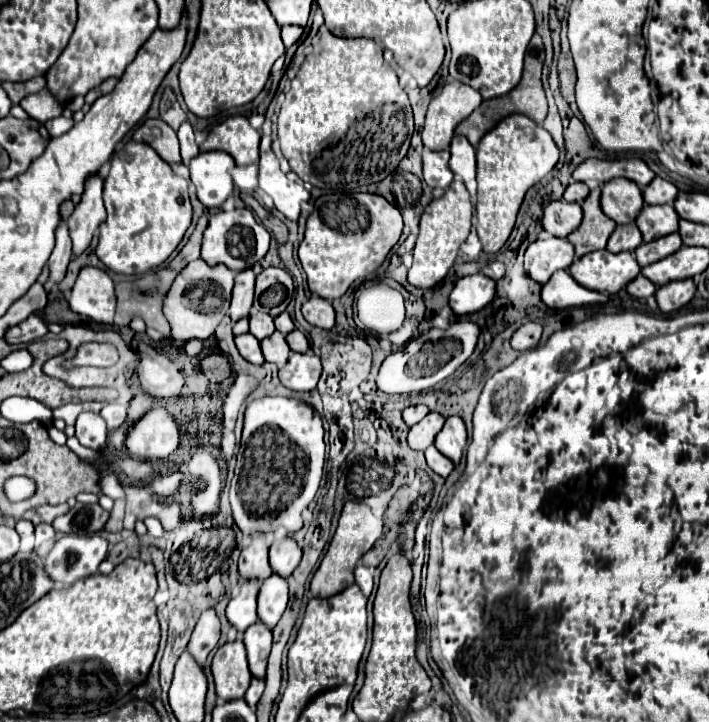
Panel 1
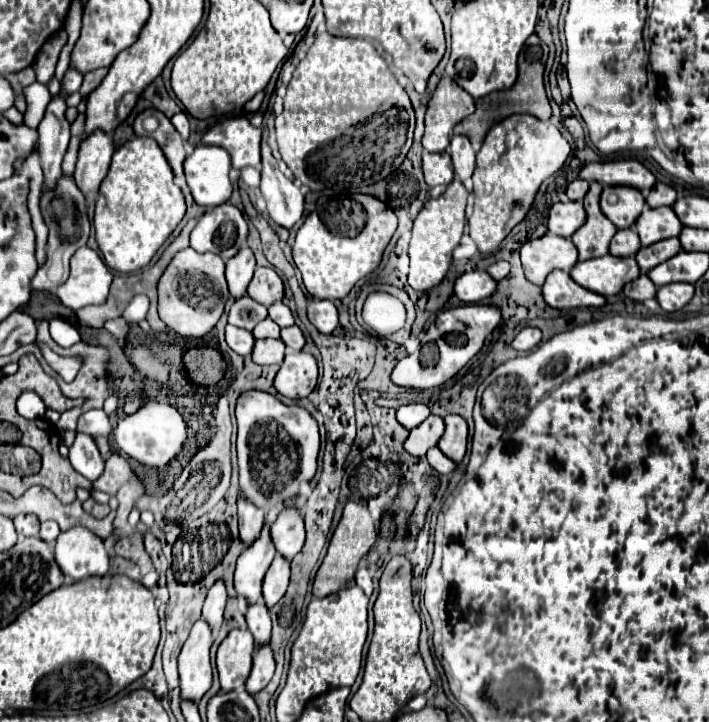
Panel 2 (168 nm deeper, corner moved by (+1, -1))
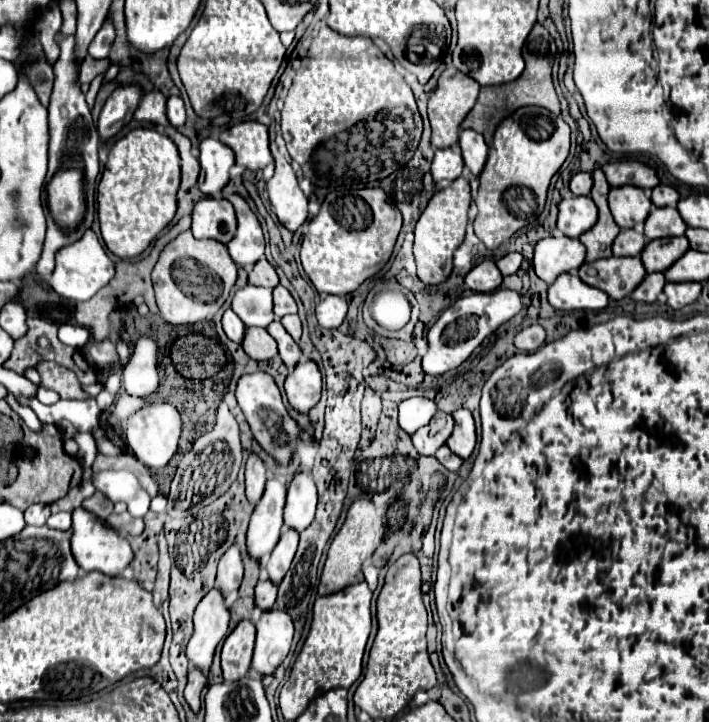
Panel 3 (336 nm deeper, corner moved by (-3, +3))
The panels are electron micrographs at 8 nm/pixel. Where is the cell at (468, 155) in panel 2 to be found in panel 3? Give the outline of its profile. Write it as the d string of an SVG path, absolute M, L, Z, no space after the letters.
M463 129L459 135L459 147L463 153L465 167L473 175L479 175L487 161L487 145L483 141L483 135L477 131L471 131L471 129Z

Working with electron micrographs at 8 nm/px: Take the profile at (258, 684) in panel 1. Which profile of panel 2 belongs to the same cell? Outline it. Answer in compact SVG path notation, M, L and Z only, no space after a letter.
M259 645L253 653L253 669L251 675L247 679L247 689L251 695L259 693L263 687L267 687L267 683L271 681L275 673L275 655L271 645Z

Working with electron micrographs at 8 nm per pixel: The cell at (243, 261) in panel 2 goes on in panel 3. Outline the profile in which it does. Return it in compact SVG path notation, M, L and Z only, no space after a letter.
M225 195L225 197L233 203L237 211L237 221L239 221L237 233L233 241L227 245L229 255L241 269L251 269L263 257L263 249L265 249L261 225L255 213L239 195Z

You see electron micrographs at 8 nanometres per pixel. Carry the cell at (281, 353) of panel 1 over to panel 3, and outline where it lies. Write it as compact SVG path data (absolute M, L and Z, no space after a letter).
M247 329L245 341L241 345L255 361L269 361L277 355L277 343L265 329Z

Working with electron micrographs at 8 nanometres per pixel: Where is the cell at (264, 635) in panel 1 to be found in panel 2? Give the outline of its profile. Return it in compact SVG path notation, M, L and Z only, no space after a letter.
M257 601L257 605L249 605L245 617L249 631L255 637L255 643L265 645L271 639L271 617L267 605L263 601Z

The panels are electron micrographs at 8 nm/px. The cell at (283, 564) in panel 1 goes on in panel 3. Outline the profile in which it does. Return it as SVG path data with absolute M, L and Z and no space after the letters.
M307 473L295 475L295 479L287 489L287 503L283 515L285 529L303 533L315 517L315 505L317 505L317 487L313 479Z

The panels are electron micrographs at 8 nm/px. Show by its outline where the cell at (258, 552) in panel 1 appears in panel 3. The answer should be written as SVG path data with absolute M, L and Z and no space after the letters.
M251 455L247 459L247 471L245 471L245 495L247 495L251 505L257 505L259 499L263 497L265 483L267 483L265 465L263 465L263 461L259 457Z

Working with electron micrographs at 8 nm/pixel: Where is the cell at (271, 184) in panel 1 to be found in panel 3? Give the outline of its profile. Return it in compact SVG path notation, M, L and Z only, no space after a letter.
M275 145L271 153L275 159L275 173L267 181L269 201L271 201L273 213L277 215L279 223L287 227L291 233L295 233L307 219L307 197L303 195L291 165L277 151Z

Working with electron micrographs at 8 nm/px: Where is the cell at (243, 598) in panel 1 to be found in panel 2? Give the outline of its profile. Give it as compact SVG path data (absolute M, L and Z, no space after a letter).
M265 521L261 529L261 537L257 537L253 545L247 545L243 549L235 569L235 589L239 595L247 597L249 605L261 599L261 583L275 553L277 551L273 549L273 541L269 537L269 523Z

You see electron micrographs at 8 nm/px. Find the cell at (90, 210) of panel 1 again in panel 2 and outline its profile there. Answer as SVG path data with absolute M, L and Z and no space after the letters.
M97 129L83 139L75 163L75 181L85 195L91 193L97 195L99 185L109 171L113 151L115 151L113 135L105 133L103 129Z

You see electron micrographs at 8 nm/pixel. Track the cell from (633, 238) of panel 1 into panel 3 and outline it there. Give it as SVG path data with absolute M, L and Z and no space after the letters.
M623 229L613 243L613 255L635 257L643 251L645 243L647 243L647 239L645 239L643 233L637 233L635 229Z

